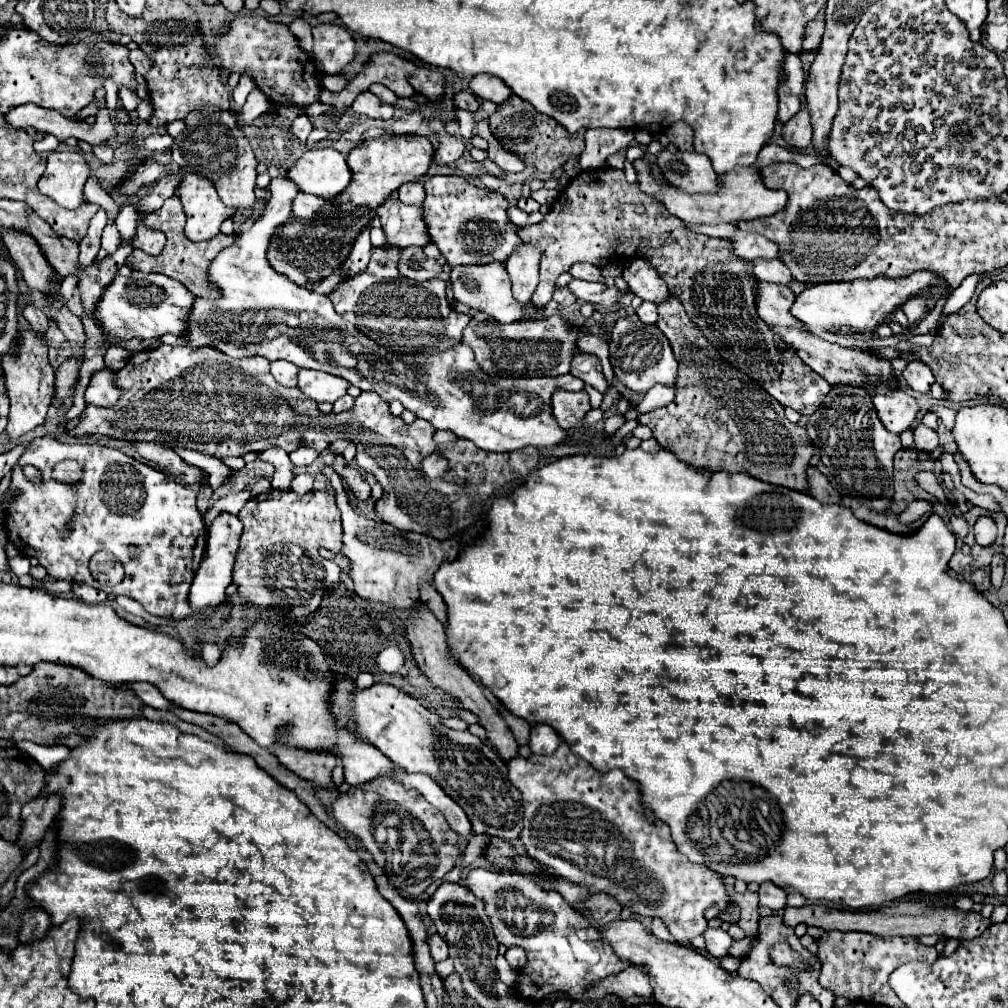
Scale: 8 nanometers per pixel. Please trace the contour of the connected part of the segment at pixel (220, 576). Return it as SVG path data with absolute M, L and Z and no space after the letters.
M220 513L210 525L206 551L204 551L198 571L194 573L194 581L190 589L190 605L194 609L212 609L212 607L218 607L226 599L226 587L232 583L232 569L234 569L234 557L238 553L240 535L242 535L240 519L230 513Z

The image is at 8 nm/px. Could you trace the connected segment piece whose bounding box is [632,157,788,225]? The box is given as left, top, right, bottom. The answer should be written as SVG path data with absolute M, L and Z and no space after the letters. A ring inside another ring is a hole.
M638 157L634 163L640 189L662 203L674 217L680 217L684 223L702 223L702 225L718 225L718 223L736 223L738 219L758 219L774 215L776 211L784 209L788 195L784 191L766 189L760 181L760 175L752 167L732 169L718 177L720 191L718 193L684 193L678 187L662 181L660 177L652 175L652 165Z

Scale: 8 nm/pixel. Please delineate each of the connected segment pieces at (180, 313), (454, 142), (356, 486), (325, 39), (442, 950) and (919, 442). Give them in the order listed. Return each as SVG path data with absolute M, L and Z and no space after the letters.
M132 271L128 277L116 275L112 279L112 283L100 295L92 317L102 329L108 347L118 347L118 341L144 341L152 337L162 337L164 333L176 333L178 337L182 337L192 303L194 295L182 283L158 273Z
M442 133L438 137L438 147L434 151L434 161L438 165L450 165L450 163L454 163L456 159L462 157L464 149L466 149L466 145L464 145L462 139L456 139L448 133Z
M336 459L336 473L342 475L342 479L346 481L348 489L354 493L356 501L366 501L370 497L370 485L362 479L362 475L358 473L358 469L344 465L342 459Z
M316 25L314 35L314 59L324 67L326 73L338 73L346 67L356 53L350 31L342 25Z
M436 933L430 935L428 937L428 945L430 945L430 953L432 953L434 961L442 961L442 959L448 957L448 945L440 935L436 935Z
M922 423L916 425L914 429L914 437L916 437L916 449L920 451L926 451L926 453L932 453L940 443L938 443L938 433Z

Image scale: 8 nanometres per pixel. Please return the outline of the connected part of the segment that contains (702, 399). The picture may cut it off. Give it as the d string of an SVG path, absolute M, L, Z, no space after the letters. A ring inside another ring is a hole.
M670 295L658 303L656 325L668 337L676 355L678 391L670 405L642 413L640 425L650 427L654 439L666 451L696 469L746 473L772 485L808 493L806 467L814 455L814 445L806 427L788 421L784 407L754 379L724 361L716 349L712 351L700 329L684 317L686 311L678 297Z

